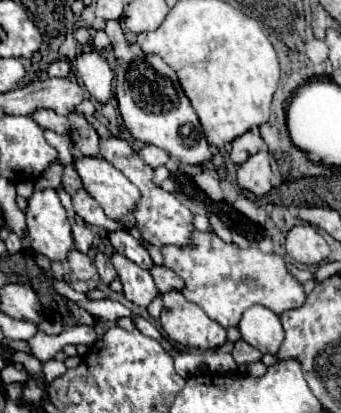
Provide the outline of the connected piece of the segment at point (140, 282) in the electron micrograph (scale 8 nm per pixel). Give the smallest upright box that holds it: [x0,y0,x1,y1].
[112,254,160,308]

